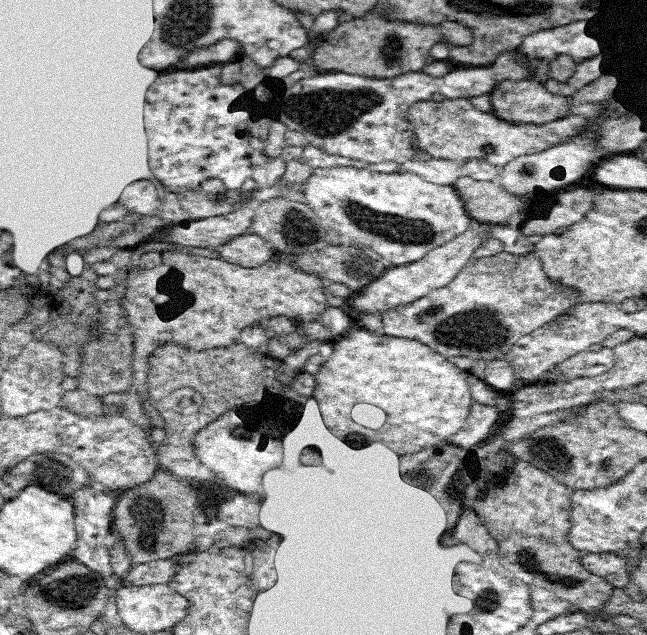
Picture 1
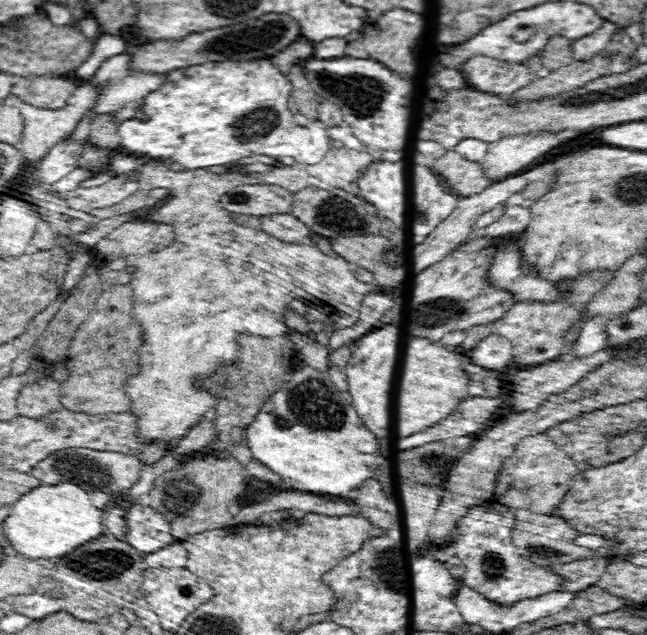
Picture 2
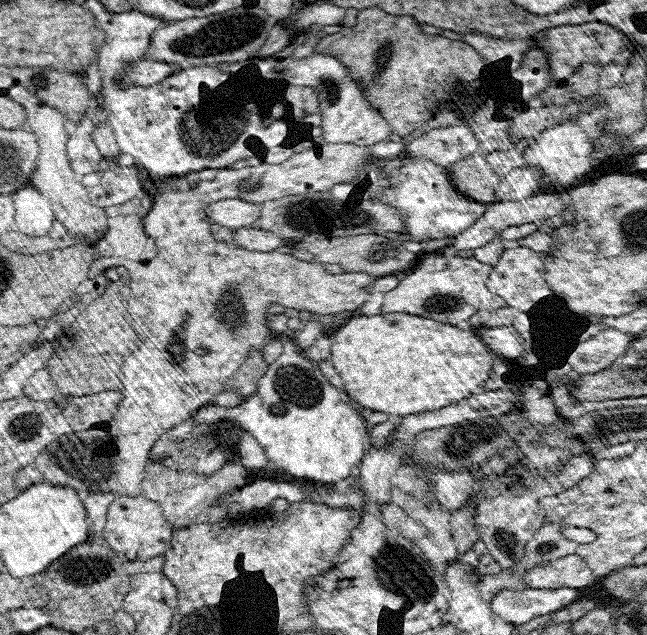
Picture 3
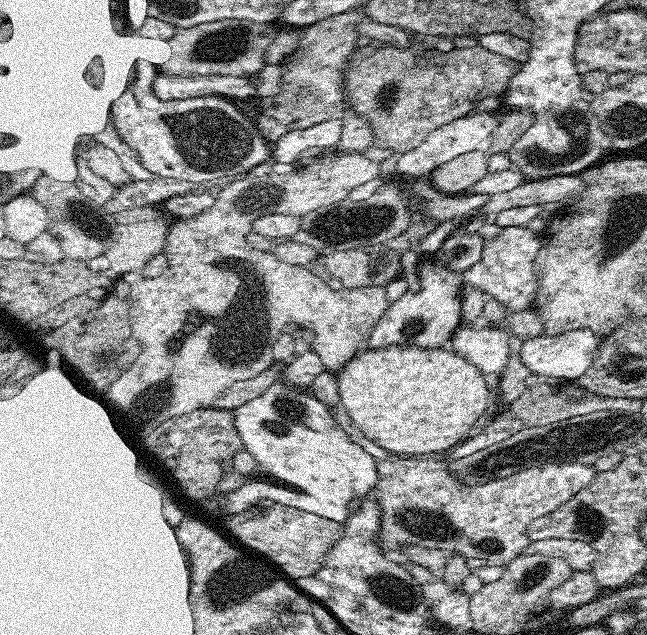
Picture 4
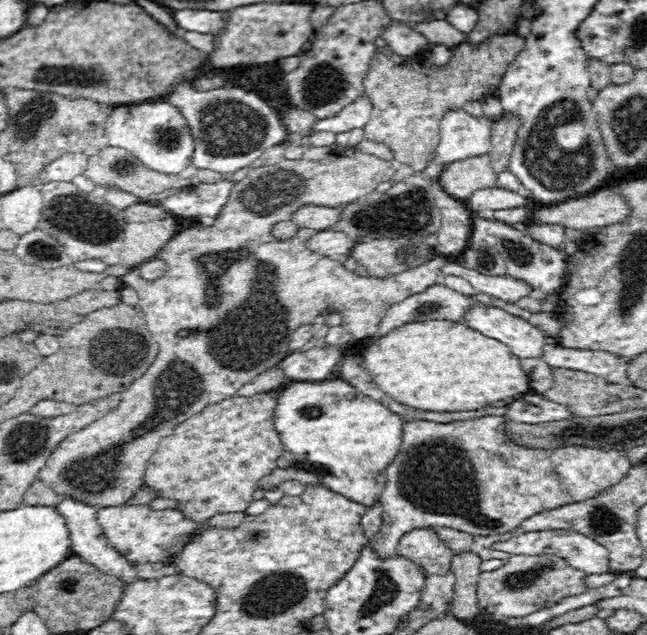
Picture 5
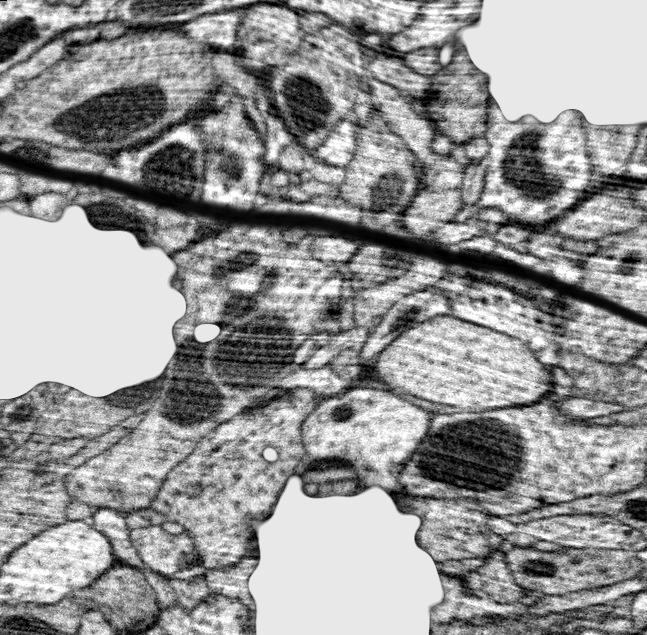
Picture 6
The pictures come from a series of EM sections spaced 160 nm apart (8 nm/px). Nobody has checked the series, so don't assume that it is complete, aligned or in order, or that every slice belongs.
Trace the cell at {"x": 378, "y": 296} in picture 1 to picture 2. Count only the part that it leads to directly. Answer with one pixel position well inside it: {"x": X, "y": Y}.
{"x": 452, "y": 232}

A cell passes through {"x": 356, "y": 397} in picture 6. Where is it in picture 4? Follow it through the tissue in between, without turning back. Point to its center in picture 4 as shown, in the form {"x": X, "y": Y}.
{"x": 333, "y": 466}

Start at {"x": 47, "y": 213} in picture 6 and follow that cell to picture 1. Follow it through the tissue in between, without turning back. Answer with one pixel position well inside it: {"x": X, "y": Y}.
{"x": 5, "y": 263}

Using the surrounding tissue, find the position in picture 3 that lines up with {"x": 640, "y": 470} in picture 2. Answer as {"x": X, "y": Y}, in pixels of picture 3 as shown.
{"x": 643, "y": 460}

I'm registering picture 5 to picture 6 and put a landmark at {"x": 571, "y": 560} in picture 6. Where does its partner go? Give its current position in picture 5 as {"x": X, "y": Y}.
{"x": 539, "y": 574}

